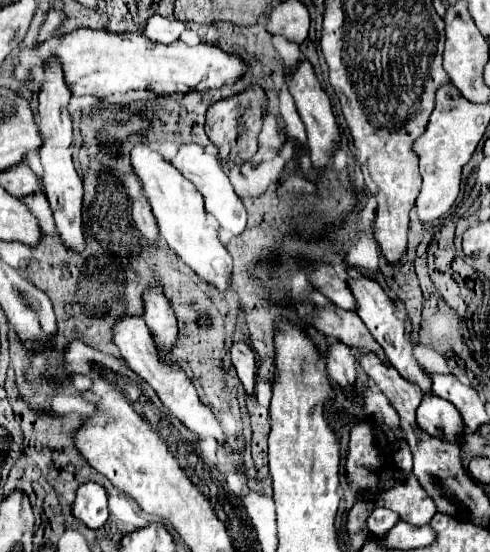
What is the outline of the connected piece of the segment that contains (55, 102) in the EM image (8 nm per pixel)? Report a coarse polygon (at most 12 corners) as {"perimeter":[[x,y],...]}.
{"perimeter":[[59,62],[39,92],[45,192],[63,242],[83,250],[71,92]]}

